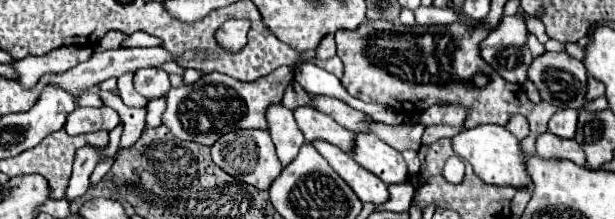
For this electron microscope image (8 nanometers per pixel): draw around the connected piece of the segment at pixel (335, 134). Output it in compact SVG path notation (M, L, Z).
M298 107L294 111L294 117L306 137L306 143L328 141L346 153L350 153L350 149L354 149L354 133L344 129L332 117L320 113L318 109Z

